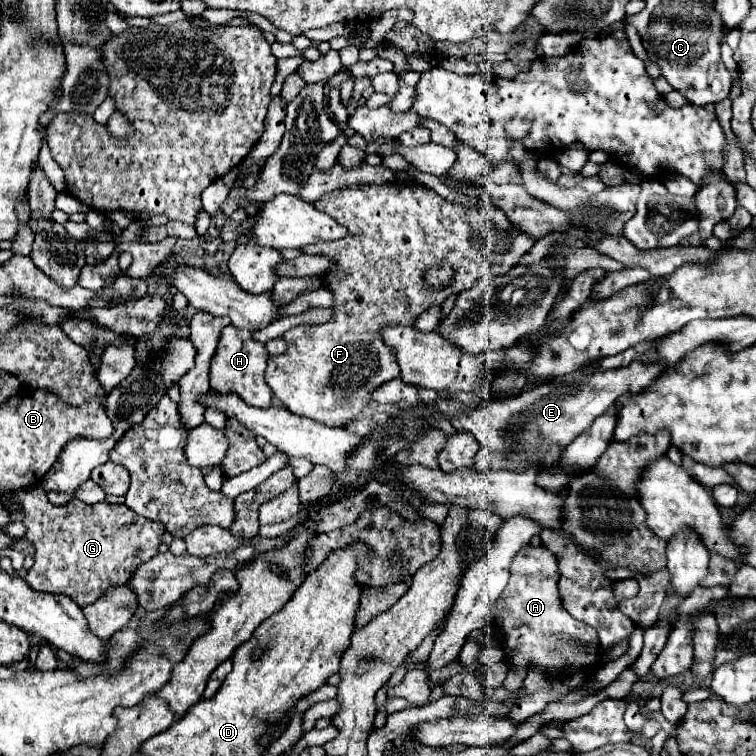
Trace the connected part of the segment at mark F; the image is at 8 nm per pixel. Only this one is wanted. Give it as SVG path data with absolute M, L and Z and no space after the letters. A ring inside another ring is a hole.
M390 182L388 186L364 186L358 190L342 188L328 192L314 202L320 212L330 214L336 222L348 228L348 236L336 242L316 242L304 246L308 254L326 254L334 260L334 266L326 272L322 286L334 292L334 318L320 326L296 326L290 328L282 338L288 348L280 356L268 358L266 384L282 404L294 414L302 414L320 424L332 428L344 428L372 402L372 392L380 384L396 378L400 368L388 346L384 346L378 330L384 324L412 326L414 318L432 304L442 304L450 294L458 294L474 284L478 276L506 274L518 264L518 258L534 244L526 234L516 234L512 242L504 234L496 234L496 206L466 208L452 204L438 196L426 186L414 186L410 182ZM450 264L454 270L452 284L436 288L420 288L420 278L430 266Z

